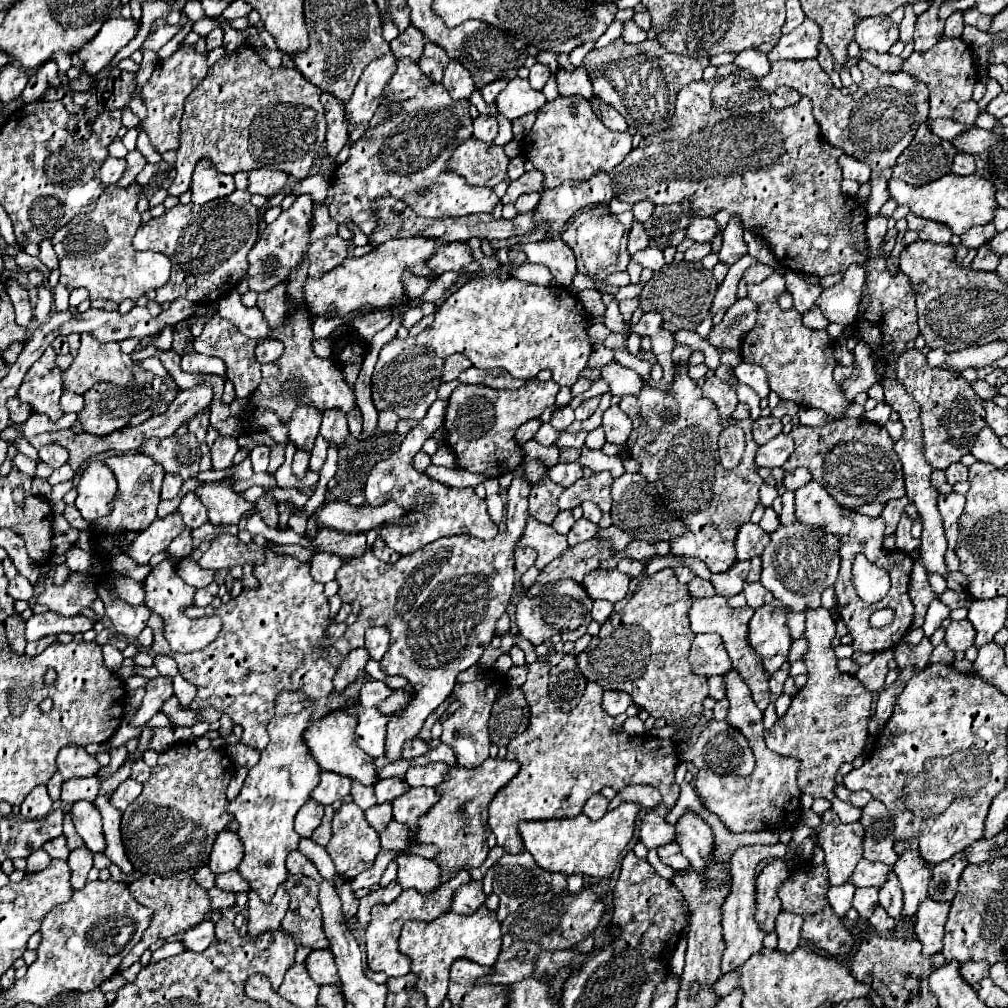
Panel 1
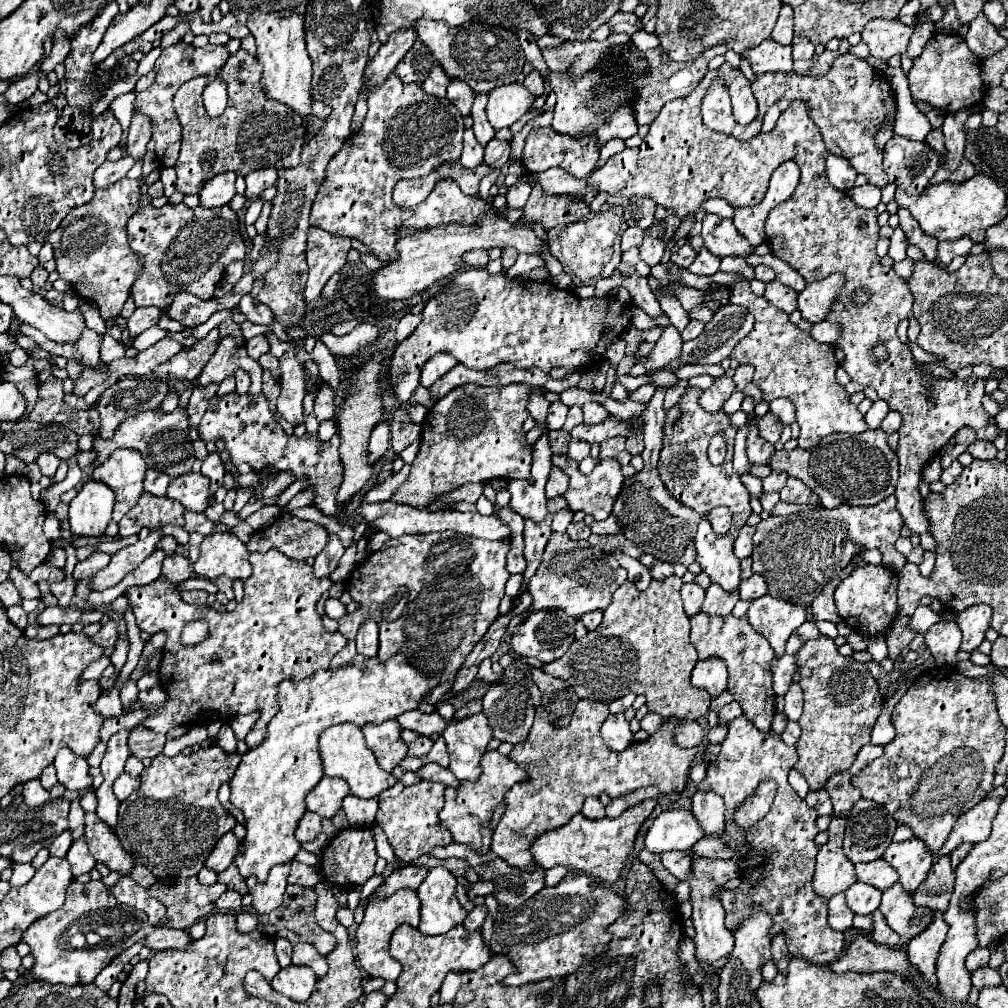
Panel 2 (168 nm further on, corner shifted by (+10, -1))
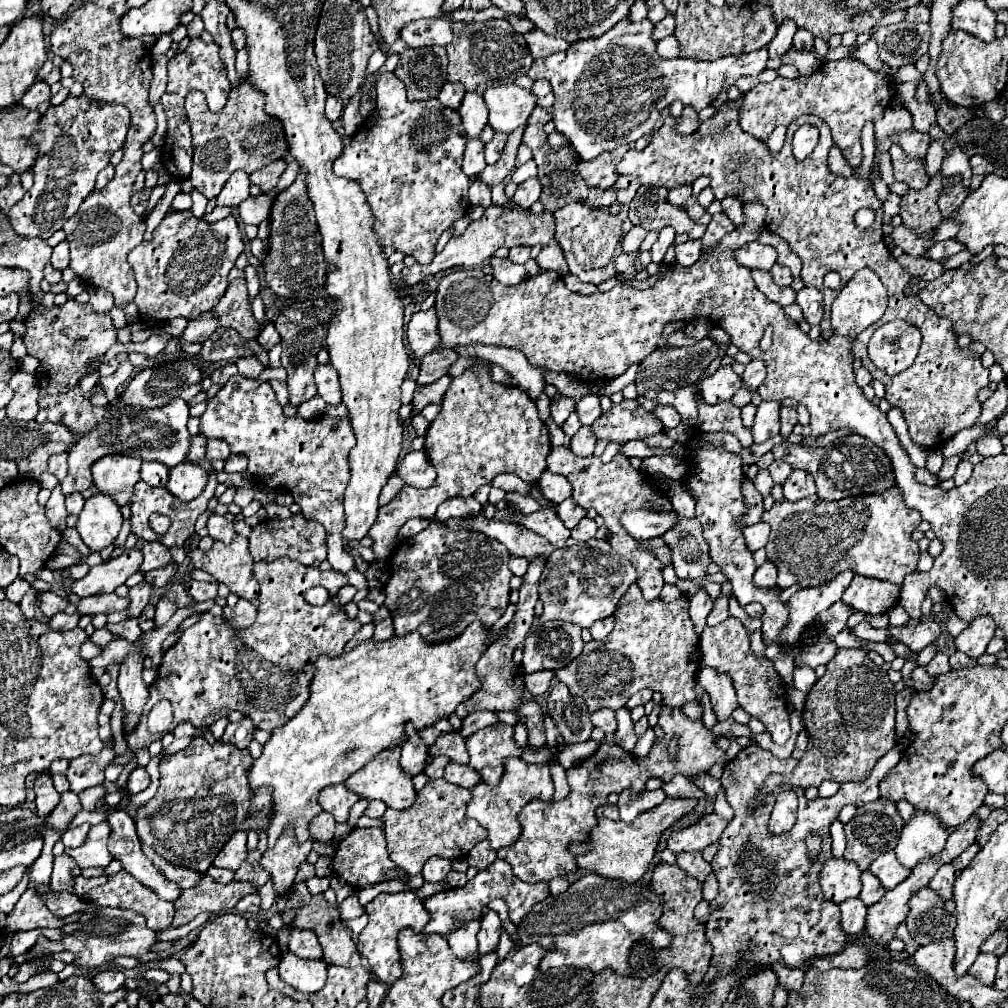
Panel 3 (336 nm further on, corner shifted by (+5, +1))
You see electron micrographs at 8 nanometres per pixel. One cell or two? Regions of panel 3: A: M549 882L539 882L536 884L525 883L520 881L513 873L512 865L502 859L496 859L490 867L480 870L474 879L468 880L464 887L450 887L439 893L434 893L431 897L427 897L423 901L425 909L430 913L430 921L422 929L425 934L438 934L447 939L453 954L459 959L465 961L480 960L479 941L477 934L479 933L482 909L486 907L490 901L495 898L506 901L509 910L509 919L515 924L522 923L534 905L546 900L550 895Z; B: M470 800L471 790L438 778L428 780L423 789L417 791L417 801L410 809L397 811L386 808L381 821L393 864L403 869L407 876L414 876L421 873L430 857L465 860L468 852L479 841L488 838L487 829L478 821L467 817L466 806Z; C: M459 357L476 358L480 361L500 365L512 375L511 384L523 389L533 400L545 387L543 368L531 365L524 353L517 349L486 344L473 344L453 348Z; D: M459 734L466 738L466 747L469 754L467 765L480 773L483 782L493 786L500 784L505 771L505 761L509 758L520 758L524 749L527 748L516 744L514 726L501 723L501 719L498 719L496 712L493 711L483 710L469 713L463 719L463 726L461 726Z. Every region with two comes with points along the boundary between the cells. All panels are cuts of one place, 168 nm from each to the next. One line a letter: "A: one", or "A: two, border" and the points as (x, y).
A: two, border (480, 922), (477, 919), (465, 921), (445, 938)
B: one
C: one
D: two, border (500, 723), (480, 728), (466, 738)

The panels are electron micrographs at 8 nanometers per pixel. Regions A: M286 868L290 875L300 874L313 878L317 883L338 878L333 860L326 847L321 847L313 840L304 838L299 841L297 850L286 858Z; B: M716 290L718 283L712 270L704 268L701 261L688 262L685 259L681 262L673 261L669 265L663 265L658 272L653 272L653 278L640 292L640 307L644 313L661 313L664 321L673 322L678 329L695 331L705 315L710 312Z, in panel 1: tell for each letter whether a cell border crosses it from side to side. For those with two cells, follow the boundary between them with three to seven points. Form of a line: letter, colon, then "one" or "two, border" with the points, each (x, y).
A: two, border (297, 849), (315, 866), (323, 878)
B: one

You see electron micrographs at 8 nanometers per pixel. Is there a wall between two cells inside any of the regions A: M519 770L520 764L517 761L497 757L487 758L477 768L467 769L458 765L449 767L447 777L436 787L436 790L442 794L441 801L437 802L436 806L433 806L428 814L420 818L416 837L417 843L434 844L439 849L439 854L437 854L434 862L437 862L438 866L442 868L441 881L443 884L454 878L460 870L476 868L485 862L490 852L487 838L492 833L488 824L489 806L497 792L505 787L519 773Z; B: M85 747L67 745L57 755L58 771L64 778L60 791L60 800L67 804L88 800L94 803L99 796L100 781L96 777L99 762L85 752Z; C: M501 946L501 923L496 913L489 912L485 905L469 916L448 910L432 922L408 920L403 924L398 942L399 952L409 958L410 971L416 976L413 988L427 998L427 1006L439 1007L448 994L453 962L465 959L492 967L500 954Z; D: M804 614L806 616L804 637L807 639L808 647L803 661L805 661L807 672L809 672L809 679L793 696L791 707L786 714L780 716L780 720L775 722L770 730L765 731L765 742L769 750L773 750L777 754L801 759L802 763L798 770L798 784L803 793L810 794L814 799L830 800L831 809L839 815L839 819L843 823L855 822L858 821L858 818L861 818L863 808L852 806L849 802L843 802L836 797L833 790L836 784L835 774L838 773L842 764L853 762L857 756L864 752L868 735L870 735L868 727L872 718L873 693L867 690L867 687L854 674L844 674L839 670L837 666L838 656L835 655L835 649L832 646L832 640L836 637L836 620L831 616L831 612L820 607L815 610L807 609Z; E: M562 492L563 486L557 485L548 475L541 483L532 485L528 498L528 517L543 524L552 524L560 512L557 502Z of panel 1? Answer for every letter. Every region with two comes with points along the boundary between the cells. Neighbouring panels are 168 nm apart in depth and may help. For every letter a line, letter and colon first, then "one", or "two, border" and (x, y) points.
A: one
B: two, border (95, 776), (70, 777), (64, 780)
C: one
D: one
E: one

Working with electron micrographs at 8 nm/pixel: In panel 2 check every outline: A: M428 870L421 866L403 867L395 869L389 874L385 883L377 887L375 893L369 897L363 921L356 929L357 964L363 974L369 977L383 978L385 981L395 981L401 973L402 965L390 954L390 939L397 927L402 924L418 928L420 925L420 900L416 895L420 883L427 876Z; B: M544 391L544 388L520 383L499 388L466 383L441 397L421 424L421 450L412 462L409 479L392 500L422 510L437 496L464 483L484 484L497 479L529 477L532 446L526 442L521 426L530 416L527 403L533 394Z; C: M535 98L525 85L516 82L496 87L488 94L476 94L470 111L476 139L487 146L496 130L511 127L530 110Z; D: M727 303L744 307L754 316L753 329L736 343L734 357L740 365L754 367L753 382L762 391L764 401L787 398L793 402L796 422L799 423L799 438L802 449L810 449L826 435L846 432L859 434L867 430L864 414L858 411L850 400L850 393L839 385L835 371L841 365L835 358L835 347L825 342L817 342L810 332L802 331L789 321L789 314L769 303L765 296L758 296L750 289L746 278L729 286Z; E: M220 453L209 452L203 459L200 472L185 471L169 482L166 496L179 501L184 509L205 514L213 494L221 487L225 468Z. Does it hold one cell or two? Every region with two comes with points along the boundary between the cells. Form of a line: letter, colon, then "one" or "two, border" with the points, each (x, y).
A: two, border (415, 890), (402, 888), (395, 890), (385, 897), (369, 899)
B: one
C: two, border (488, 94), (484, 112), (488, 122), (495, 130)
D: one
E: two, border (200, 473), (209, 480), (209, 489), (212, 494)

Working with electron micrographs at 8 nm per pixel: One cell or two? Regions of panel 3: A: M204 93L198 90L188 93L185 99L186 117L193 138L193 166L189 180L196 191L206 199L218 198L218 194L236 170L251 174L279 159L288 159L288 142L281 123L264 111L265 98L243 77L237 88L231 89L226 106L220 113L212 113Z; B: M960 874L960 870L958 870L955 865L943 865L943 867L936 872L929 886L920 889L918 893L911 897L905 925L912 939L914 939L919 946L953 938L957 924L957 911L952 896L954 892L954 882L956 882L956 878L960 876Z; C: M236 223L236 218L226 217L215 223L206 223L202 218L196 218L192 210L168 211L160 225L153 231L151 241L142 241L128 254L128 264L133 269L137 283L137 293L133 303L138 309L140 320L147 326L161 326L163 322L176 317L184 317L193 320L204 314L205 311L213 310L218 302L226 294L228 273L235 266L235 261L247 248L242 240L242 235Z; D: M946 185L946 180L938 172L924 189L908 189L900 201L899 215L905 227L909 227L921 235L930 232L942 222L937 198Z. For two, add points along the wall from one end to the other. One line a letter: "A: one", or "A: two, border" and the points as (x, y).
A: one
B: two, border (929, 885), (943, 898), (951, 899)
C: one
D: one

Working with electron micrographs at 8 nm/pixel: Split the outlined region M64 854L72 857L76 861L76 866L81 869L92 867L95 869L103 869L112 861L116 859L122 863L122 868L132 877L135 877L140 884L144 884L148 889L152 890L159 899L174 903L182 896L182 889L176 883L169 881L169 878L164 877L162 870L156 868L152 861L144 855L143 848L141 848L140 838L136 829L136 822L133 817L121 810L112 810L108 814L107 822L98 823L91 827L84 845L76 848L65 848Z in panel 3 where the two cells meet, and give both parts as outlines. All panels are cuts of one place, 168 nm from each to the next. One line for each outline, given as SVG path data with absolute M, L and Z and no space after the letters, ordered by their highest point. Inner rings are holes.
M112 810L108 814L108 825L111 827L111 833L109 833L108 839L108 852L112 855L113 859L116 859L122 863L122 868L127 873L130 873L132 877L135 877L140 884L144 884L148 889L152 890L159 899L174 903L182 896L182 889L176 883L169 881L169 878L164 877L162 870L156 868L152 861L144 855L143 848L141 848L140 838L136 829L136 822L133 817L121 810Z
M107 822L98 823L91 827L84 845L76 848L65 848L64 854L76 861L76 866L81 869L92 867L103 869L112 861L113 857L108 852L108 839L111 827Z

